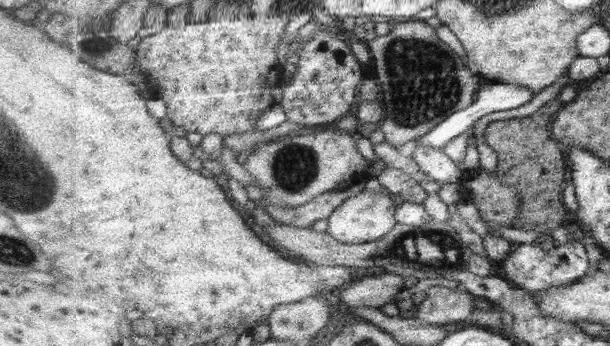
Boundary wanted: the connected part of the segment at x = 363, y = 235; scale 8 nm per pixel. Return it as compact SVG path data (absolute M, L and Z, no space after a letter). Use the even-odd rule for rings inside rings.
M363 192L344 203L330 220L330 233L347 244L363 244L385 238L399 224L398 209L401 200L392 193L388 195Z

